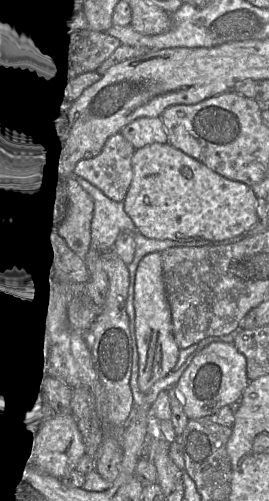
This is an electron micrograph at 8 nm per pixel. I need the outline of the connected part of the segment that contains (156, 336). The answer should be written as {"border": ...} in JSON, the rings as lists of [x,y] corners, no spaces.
{"border":[[[160,252],[149,253],[139,262],[134,286],[134,308],[139,353],[138,384],[142,392],[147,392],[172,371],[180,351],[172,332],[171,309],[165,291]]]}

